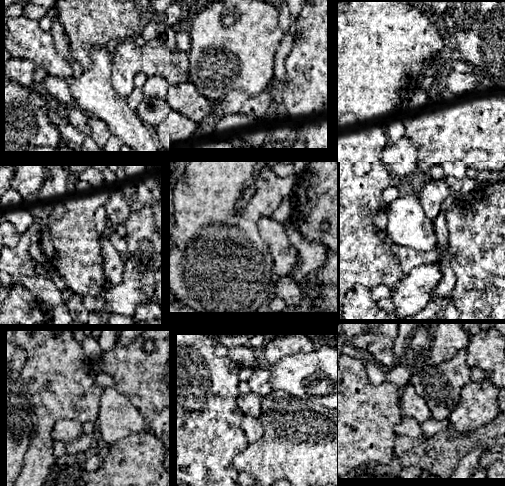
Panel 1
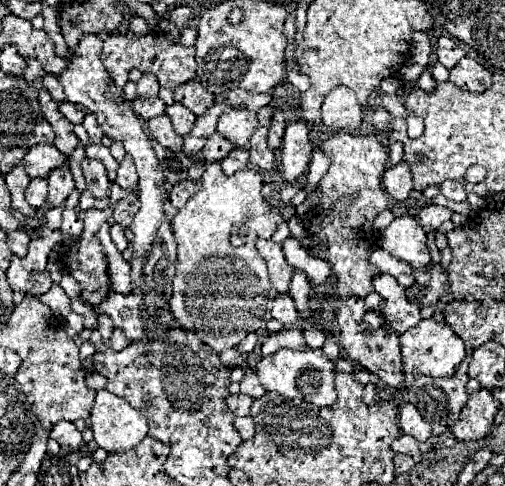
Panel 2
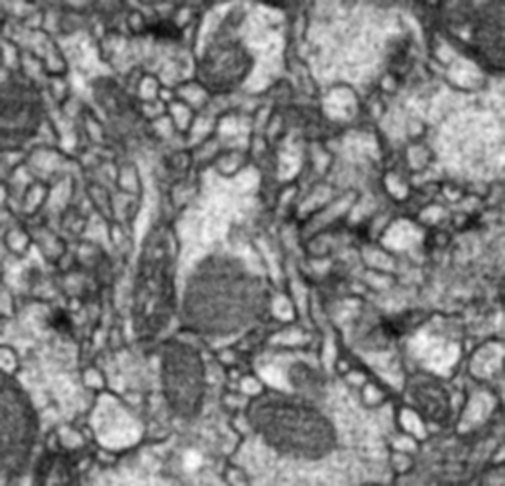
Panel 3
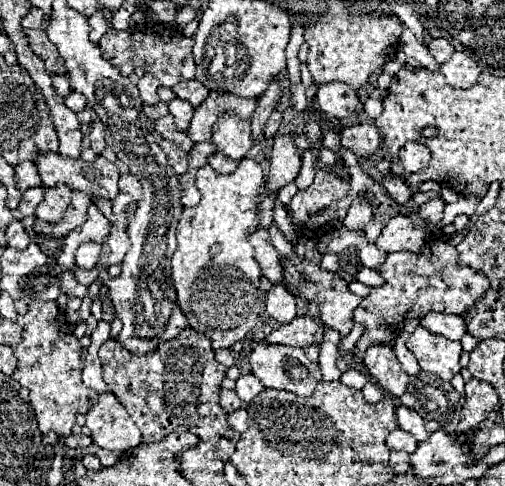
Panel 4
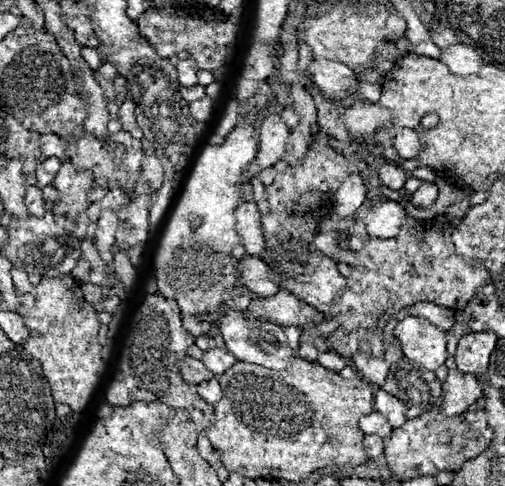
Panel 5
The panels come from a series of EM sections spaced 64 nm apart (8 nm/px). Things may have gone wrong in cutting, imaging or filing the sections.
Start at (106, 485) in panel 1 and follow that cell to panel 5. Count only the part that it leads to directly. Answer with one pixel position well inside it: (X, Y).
(116, 462)

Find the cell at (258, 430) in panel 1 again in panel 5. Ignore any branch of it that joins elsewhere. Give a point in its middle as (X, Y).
(211, 391)

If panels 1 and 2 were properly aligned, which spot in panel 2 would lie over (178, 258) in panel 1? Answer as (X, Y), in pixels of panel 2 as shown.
(179, 287)

